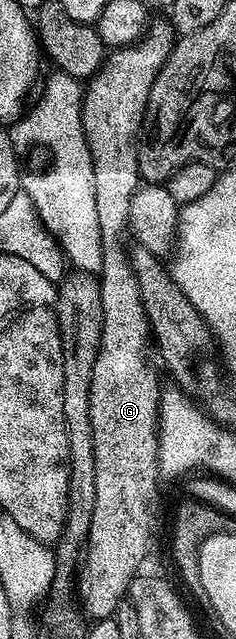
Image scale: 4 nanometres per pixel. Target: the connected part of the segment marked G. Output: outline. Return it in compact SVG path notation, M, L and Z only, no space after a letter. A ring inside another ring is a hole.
M164 20L158 21L146 29L144 36L133 47L118 47L113 50L103 60L99 66L97 73L89 78L88 84L85 86L82 95L82 126L84 127L84 135L88 143L88 151L92 155L92 163L94 164L94 186L96 187L96 215L100 219L100 239L102 240L102 272L100 274L100 282L103 299L103 327L102 338L100 339L98 354L95 357L95 366L92 367L91 387L90 387L90 406L88 407L88 415L91 416L92 439L94 440L94 457L95 457L95 475L96 475L96 503L93 508L92 523L90 531L90 540L86 543L84 564L80 569L80 576L77 578L77 592L80 594L81 604L84 606L85 612L94 619L110 619L115 616L118 602L123 600L129 594L130 584L134 578L139 576L142 565L142 560L150 553L150 548L154 545L154 536L158 533L158 477L160 478L160 470L158 467L158 402L160 400L160 384L158 385L158 377L154 374L154 369L150 366L150 361L146 358L146 340L151 340L151 327L149 319L146 317L144 303L140 295L140 287L137 285L137 279L134 277L132 267L129 265L129 255L124 248L124 238L128 231L128 207L131 203L131 197L134 190L140 184L140 174L138 171L138 146L140 144L140 134L144 129L146 119L146 104L148 103L148 95L152 91L152 83L156 79L156 75L164 67L166 60L170 58L170 50L174 48L176 33L173 28Z

